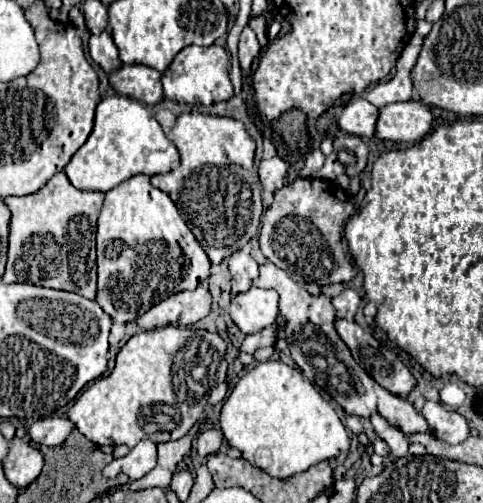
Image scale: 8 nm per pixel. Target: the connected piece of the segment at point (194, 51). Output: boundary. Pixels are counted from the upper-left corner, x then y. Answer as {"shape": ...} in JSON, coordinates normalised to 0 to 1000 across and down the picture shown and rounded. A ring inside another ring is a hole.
{"shape":[[[447,85],[435,93],[389,89],[360,113],[356,129],[335,149],[340,193],[369,205],[414,205],[414,209],[472,201],[484,189],[474,153],[474,131],[476,109],[462,91]]]}

